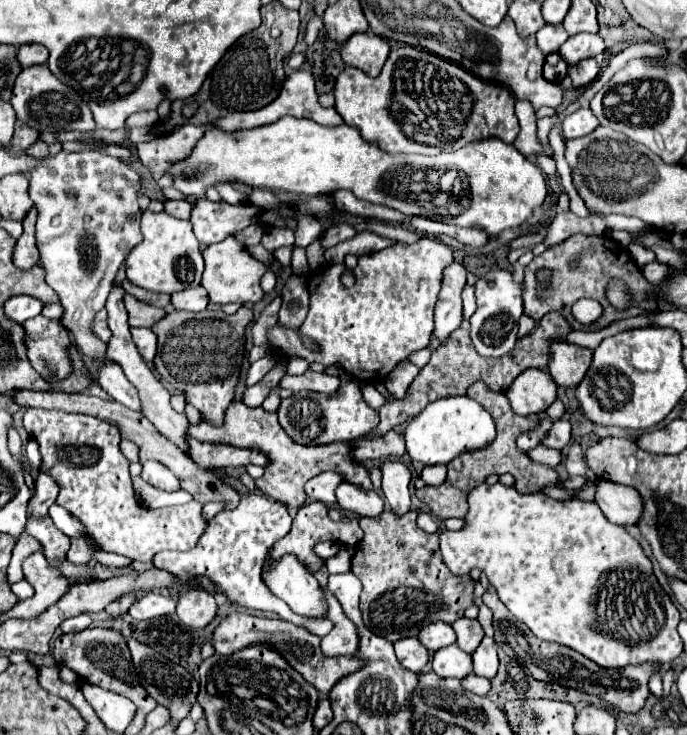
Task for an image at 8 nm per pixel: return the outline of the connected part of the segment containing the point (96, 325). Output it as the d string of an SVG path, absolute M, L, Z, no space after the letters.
M101 309L101 313L97 315L97 321L93 321L93 331L103 339L103 341L109 341L111 339L111 331L107 327L107 311Z

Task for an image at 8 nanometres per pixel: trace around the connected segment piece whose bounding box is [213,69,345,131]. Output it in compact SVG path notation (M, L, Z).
M297 69L293 71L285 81L283 87L277 95L275 101L271 101L269 105L265 105L265 109L257 109L257 111L241 111L241 113L231 113L229 117L223 117L221 121L215 121L213 125L221 125L225 131L235 131L235 129L251 129L251 127L261 127L261 125L269 125L279 121L283 115L293 115L293 117L307 117L317 121L319 125L325 127L337 127L343 125L343 117L335 111L335 109L325 109L317 103L317 93L315 93L315 79L313 73L309 69Z

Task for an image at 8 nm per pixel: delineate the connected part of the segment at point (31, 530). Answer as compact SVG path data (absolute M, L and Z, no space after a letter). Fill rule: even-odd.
M49 517L43 519L27 519L27 533L33 535L41 545L43 553L49 561L57 561L69 551L69 537L63 535Z

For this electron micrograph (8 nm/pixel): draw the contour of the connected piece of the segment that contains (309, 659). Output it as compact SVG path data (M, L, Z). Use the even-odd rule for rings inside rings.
M235 611L229 613L213 631L213 639L211 639L215 651L219 655L233 655L249 645L267 645L271 649L275 649L277 653L281 653L281 657L297 671L305 677L305 681L309 681L319 693L327 695L329 689L345 675L345 673L353 673L361 667L361 661L357 657L325 657L319 649L319 637L309 635L307 629L297 627L289 621L283 619L267 619L267 617L255 617L243 611Z

